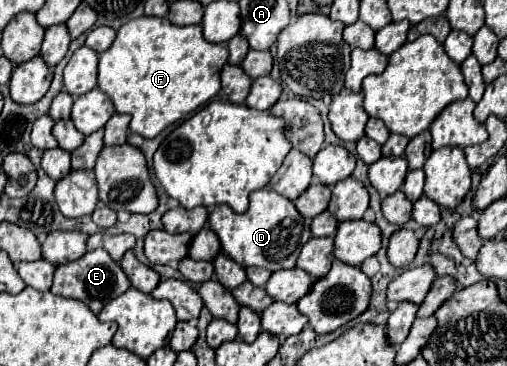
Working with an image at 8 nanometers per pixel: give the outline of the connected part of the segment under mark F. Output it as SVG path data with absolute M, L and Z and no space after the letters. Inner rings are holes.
M139 17L121 25L113 45L99 55L99 89L105 91L117 113L131 115L129 129L145 139L157 137L163 129L189 115L197 107L205 105L221 89L219 73L227 63L229 49L223 43L209 43L203 39L201 25L179 27L167 17Z

